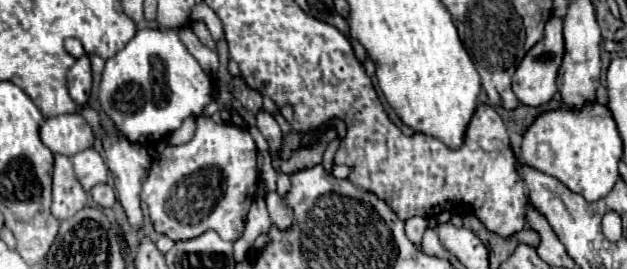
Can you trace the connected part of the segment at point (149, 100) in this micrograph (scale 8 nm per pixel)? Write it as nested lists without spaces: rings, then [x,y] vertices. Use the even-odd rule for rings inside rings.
[[[144,28],[138,30],[136,36],[112,58],[106,60],[102,82],[100,82],[100,106],[110,116],[114,126],[136,144],[156,146],[168,134],[178,130],[186,116],[200,116],[204,106],[212,102],[212,78],[200,68],[198,60],[188,52],[188,48],[180,40],[178,28]]]

